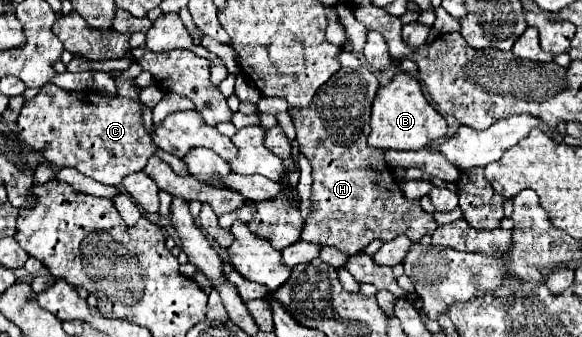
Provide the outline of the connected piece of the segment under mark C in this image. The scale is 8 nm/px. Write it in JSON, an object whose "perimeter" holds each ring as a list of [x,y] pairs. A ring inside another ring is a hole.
{"perimeter":[[[52,83],[44,85],[34,99],[26,101],[18,117],[18,131],[28,145],[56,167],[74,167],[114,187],[122,183],[124,175],[142,171],[158,149],[146,133],[138,99],[106,97],[90,89],[66,91]]]}

